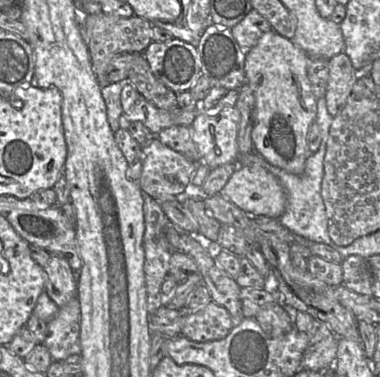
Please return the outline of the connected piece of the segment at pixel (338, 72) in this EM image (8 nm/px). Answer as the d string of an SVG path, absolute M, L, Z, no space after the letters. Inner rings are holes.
M343 52L328 60L329 79L326 89L326 106L335 117L345 107L359 72L353 67L350 58Z

